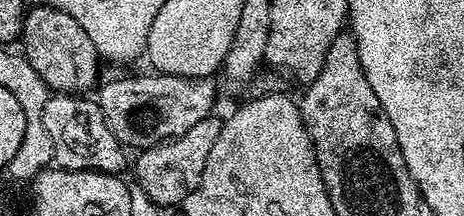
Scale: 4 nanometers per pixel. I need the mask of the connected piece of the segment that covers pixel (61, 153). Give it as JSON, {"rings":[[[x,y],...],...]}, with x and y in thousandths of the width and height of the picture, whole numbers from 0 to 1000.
{"rings":[[[119,431],[103,444],[93,565],[97,606],[106,606],[106,644],[114,644],[116,759],[129,782],[157,792],[263,806],[263,782],[278,764],[272,727],[276,713],[244,625],[244,606],[235,606],[226,532],[213,509],[211,463],[196,454],[194,468],[192,454],[188,440],[157,431]]]}

